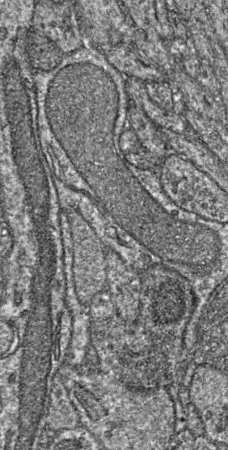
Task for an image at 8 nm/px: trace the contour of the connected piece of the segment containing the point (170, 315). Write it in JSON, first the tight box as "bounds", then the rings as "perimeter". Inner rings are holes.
{"bounds":[90,264,195,389],"perimeter":[[[156,264],[142,274],[140,312],[133,322],[115,315],[92,321],[90,341],[99,358],[99,371],[111,375],[132,389],[168,387],[181,367],[187,367],[191,353],[185,350],[184,333],[195,308],[190,282],[174,270]]]}

